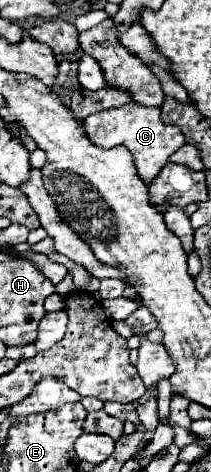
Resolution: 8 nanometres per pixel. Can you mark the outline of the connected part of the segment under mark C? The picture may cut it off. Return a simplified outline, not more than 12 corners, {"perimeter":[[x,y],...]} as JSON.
{"perimeter":[[137,102],[83,120],[99,148],[125,146],[151,184],[185,144]]}

